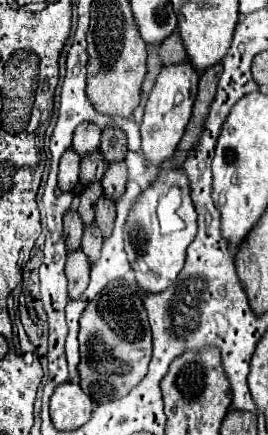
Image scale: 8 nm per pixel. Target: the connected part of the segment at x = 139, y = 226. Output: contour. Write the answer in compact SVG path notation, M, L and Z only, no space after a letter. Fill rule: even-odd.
M163 167L155 179L147 185L147 189L143 189L139 193L139 199L135 199L135 203L131 205L131 211L127 215L127 223L123 227L123 243L125 243L125 251L129 255L131 261L145 261L145 265L149 267L151 273L155 273L155 281L151 281L149 287L143 287L145 291L151 291L151 293L159 293L163 289L167 289L179 275L179 271L183 269L183 263L185 263L185 249L187 245L195 239L195 233L197 233L197 213L195 213L195 205L193 205L193 199L191 199L191 189L189 189L189 179L185 175L183 169L173 169L173 167ZM173 183L181 185L183 189L183 205L179 207L177 215L185 221L185 229L181 231L175 231L175 233L169 233L169 235L161 235L159 233L159 221L157 221L157 213L155 213L155 203L159 199L159 195L169 189Z

